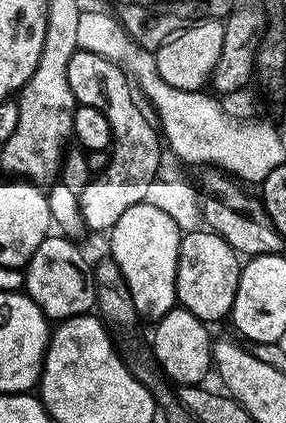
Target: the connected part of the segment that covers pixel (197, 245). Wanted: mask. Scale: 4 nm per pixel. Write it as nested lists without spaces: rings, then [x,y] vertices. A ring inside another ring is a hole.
[[[200,228],[194,233],[186,232],[181,238],[177,260],[177,305],[203,322],[214,323],[224,317],[226,320],[232,314],[243,261],[220,235]]]

